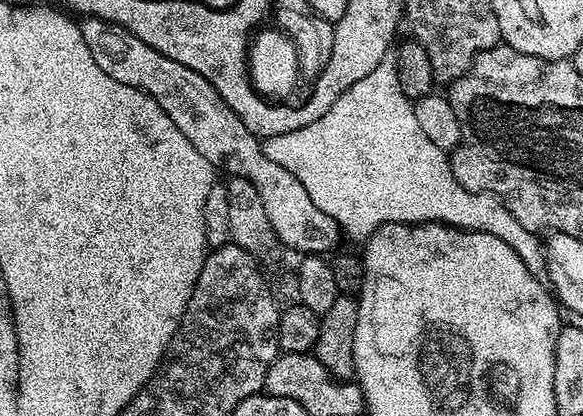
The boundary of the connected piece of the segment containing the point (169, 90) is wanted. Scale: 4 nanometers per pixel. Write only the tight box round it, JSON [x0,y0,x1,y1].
[81,17,340,255]

